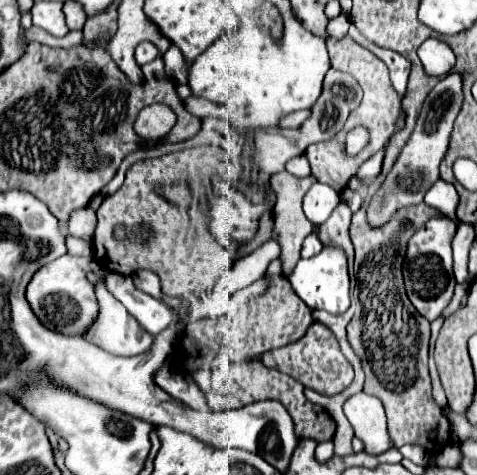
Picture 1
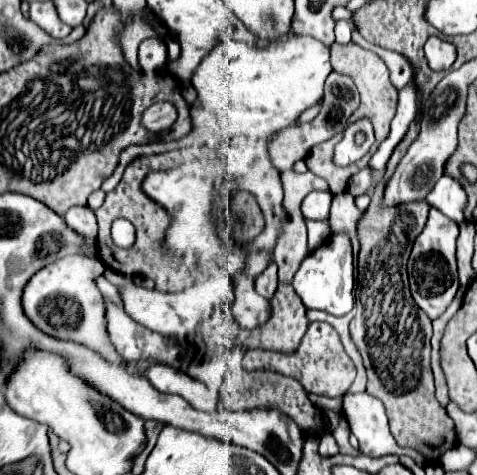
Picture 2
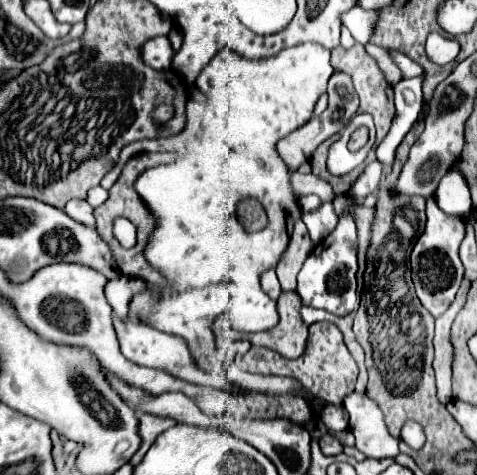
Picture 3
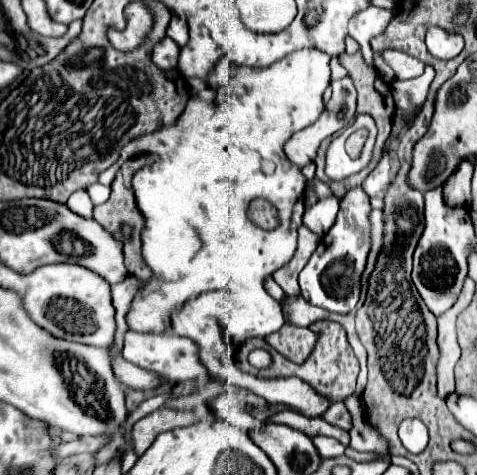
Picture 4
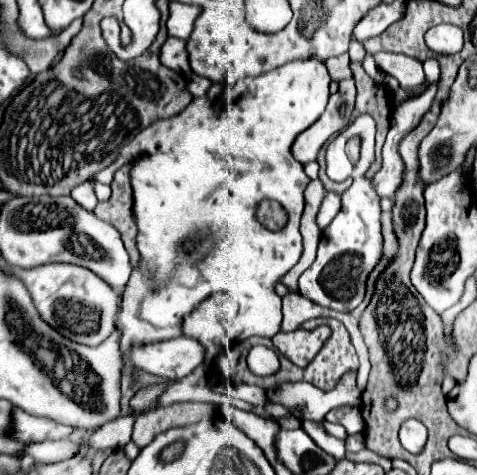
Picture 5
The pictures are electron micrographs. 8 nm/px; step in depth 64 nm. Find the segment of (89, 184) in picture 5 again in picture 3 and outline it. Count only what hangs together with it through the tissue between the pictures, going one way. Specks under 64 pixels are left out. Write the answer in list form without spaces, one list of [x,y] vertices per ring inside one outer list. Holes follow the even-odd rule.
[[[70,200],[68,204],[66,204],[66,208],[64,208],[64,212],[72,218],[72,220],[76,220],[76,222],[80,222],[80,224],[86,224],[86,226],[92,226],[94,228],[94,216],[92,216],[92,206],[88,204],[88,202],[78,202],[78,200]]]

